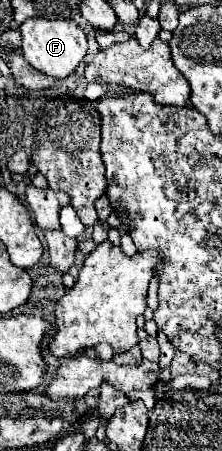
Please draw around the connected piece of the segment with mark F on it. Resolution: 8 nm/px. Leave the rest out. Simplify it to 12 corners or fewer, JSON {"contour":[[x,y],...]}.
{"contour":[[26,19],[26,61],[54,79],[82,63],[88,39],[72,19]]}

